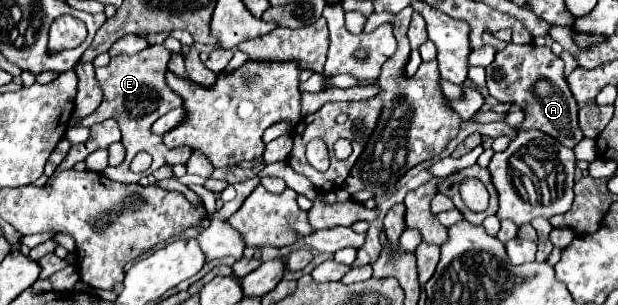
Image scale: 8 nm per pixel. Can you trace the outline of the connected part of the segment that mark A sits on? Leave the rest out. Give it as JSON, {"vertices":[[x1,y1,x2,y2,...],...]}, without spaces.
{"vertices":[[507,45,507,49,499,51,495,61,487,67,487,89,497,101,513,103,523,109,525,119,517,131,537,129,569,149,583,139,577,125,577,101,563,75,563,59,547,45]]}

